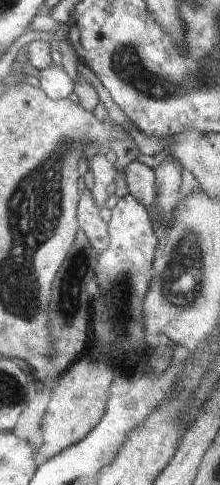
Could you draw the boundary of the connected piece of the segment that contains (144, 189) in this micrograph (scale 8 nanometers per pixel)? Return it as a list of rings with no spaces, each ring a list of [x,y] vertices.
[[[133,161],[124,168],[124,174],[122,180],[127,183],[129,194],[143,202],[149,208],[149,212],[152,212],[150,208],[157,196],[154,168],[142,162]]]

